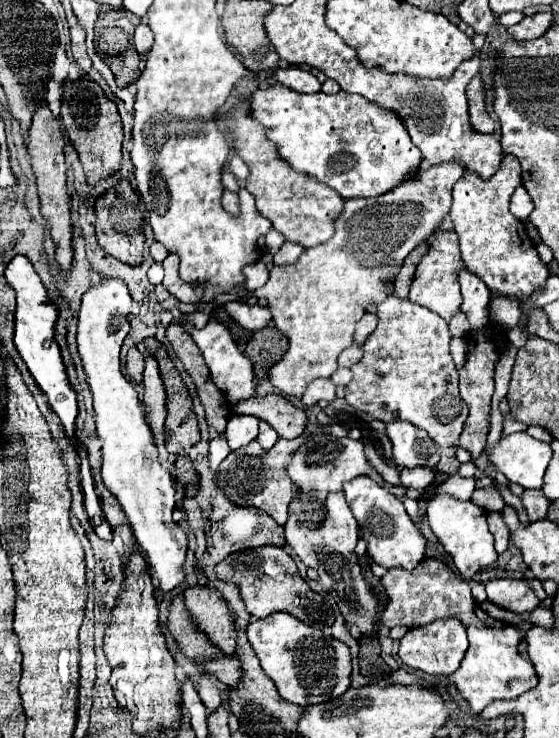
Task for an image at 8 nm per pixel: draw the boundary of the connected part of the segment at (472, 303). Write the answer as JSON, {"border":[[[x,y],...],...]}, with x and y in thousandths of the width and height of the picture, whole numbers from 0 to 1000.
{"border":[[[825,369],[821,382],[825,382],[825,398],[828,398],[825,420],[835,425],[843,447],[857,447],[875,434],[871,415],[875,415],[875,407],[878,407],[878,396],[846,371]]]}

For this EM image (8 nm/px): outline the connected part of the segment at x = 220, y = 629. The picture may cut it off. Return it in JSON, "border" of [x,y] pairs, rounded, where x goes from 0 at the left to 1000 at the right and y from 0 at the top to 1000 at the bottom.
{"border":[[[342,794],[331,799],[331,818],[356,846],[356,854],[377,864],[399,883],[420,883],[420,832],[406,813],[374,794]]]}

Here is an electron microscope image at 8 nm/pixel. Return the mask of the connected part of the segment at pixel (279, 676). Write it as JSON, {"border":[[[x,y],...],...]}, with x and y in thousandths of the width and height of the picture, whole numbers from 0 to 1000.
{"border":[[[496,829],[445,843],[442,864],[467,894],[474,913],[492,924],[499,940],[524,954],[564,957],[606,946],[628,930],[628,883],[603,864],[571,851],[546,848],[521,832]]]}

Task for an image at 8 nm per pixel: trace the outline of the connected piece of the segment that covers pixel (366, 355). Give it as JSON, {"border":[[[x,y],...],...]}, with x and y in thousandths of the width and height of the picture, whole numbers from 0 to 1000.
{"border":[[[699,398],[674,415],[678,439],[649,466],[649,485],[628,499],[631,515],[617,523],[617,542],[671,569],[728,569],[760,583],[785,604],[818,604],[835,566],[821,537],[818,499],[803,480],[803,444],[771,420]]]}

